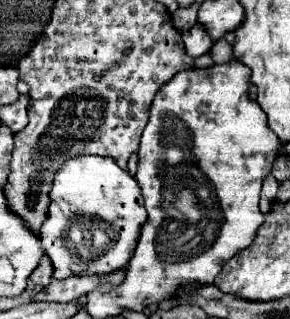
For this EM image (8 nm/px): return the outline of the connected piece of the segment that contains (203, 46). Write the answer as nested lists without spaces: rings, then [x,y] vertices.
[[[195,24],[191,30],[185,30],[183,42],[185,42],[187,54],[193,56],[193,58],[209,52],[211,46],[213,46],[213,40],[207,38],[207,32],[203,32],[203,24]]]

